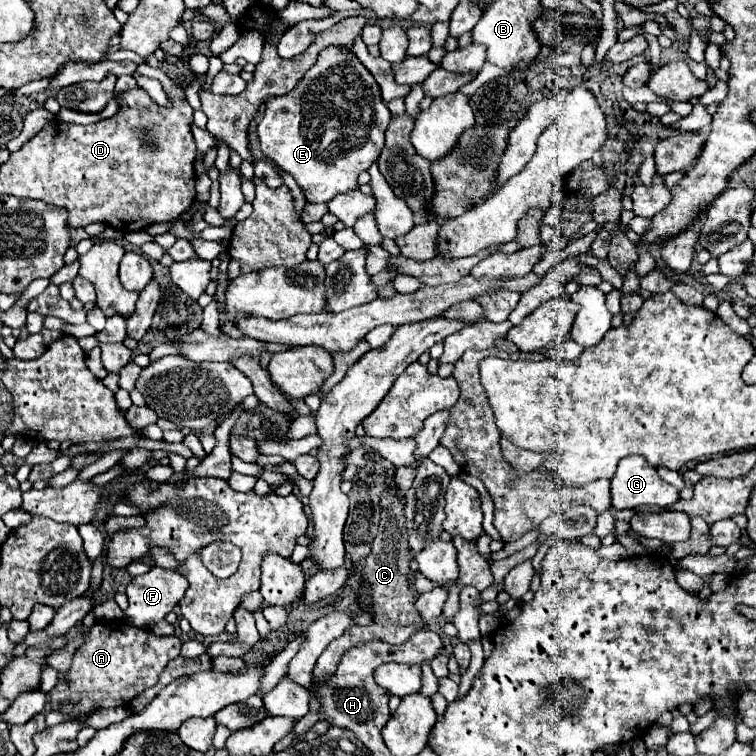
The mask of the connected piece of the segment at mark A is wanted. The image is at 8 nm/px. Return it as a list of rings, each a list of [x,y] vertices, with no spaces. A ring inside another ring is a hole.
[[[124,620],[96,622],[84,646],[76,650],[72,668],[66,674],[60,674],[58,684],[52,688],[52,708],[78,718],[80,712],[92,714],[102,708],[124,706],[158,682],[164,666],[180,654],[180,646],[182,642],[174,634],[156,636],[150,630],[128,626]],[[62,702],[64,706],[60,706]]]

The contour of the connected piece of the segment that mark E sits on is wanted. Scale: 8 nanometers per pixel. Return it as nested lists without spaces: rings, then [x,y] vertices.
[[[328,46],[290,94],[266,102],[258,136],[262,152],[298,182],[306,202],[320,204],[358,188],[358,174],[368,170],[384,148],[388,122],[390,110],[382,102],[374,76],[354,52]]]

